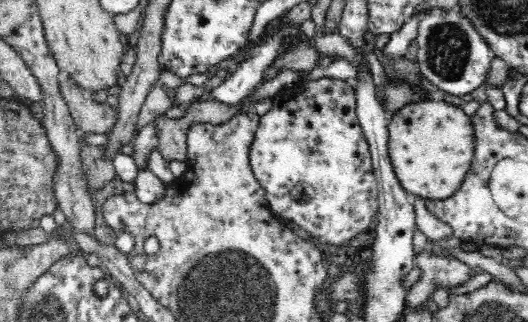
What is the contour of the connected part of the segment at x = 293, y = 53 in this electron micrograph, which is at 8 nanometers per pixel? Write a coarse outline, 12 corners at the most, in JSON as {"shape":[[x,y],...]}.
{"shape":[[308,42],[291,46],[265,70],[260,84],[283,70],[312,70],[319,53]]}

